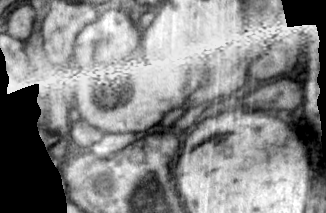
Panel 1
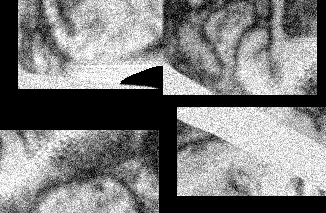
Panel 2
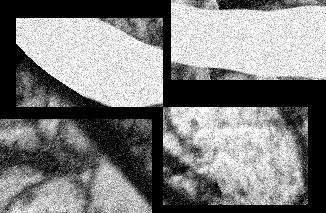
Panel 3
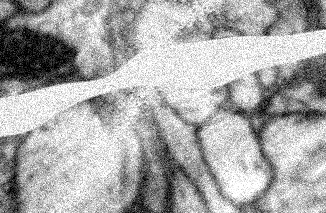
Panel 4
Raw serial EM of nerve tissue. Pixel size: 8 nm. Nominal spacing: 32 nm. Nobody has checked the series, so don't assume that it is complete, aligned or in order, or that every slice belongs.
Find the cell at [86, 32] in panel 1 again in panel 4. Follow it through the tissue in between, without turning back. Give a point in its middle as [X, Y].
[247, 93]

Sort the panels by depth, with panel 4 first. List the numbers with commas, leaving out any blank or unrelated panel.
4, 3, 2, 1

